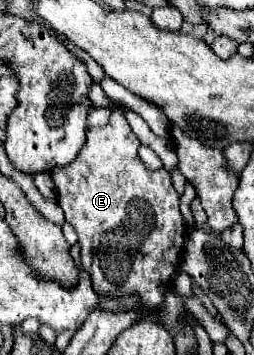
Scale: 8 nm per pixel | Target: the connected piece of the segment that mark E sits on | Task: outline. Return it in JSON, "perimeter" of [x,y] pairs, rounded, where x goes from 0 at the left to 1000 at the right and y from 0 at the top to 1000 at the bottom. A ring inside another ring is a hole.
{"perimeter":[[[445,315],[406,361],[350,361],[343,400],[303,445],[209,479],[224,524],[224,569],[256,597],[256,620],[303,648],[319,687],[319,744],[358,777],[382,834],[539,834],[555,868],[618,868],[642,845],[657,789],[705,755],[705,721],[728,682],[728,620],[705,592],[705,546],[681,530],[657,479],[587,479],[547,434],[547,389],[524,377],[476,315]]]}

